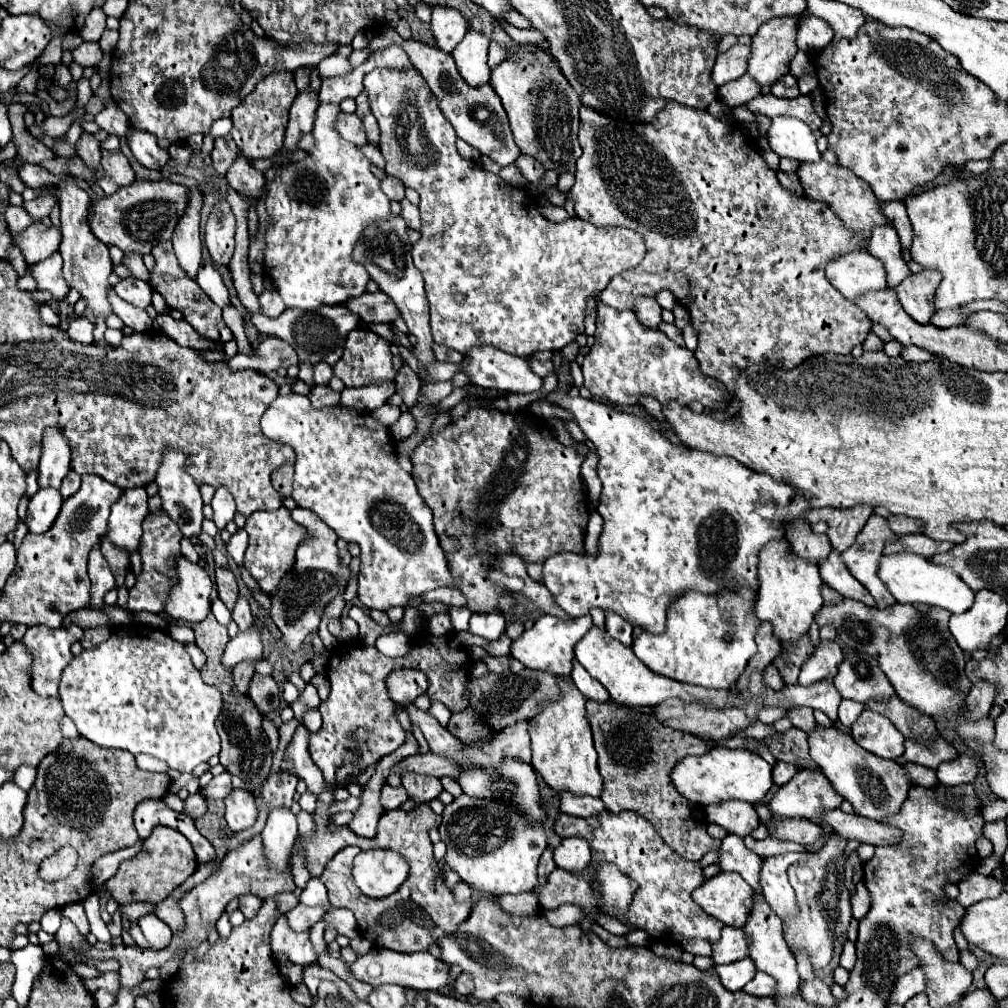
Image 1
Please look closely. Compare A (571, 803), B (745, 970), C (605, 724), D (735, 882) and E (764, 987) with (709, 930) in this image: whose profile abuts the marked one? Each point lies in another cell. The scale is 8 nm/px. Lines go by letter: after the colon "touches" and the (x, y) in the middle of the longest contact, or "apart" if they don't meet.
A: touches (581, 816)
B: apart
C: touches (655, 831)
D: touches (702, 908)
E: apart

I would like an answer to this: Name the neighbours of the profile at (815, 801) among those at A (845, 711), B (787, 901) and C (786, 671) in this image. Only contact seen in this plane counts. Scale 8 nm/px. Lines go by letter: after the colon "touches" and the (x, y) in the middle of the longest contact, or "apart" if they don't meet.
A: apart
B: apart
C: apart

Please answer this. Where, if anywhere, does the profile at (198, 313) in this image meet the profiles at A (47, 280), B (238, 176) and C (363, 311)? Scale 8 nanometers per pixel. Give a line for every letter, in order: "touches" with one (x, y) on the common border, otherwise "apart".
A: apart
B: apart
C: apart

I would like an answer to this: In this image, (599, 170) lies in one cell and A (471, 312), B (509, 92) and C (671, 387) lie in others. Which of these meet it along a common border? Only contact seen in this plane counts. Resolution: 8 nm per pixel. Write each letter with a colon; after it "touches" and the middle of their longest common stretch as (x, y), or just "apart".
A: touches (623, 227)
B: touches (578, 139)
C: touches (711, 376)

